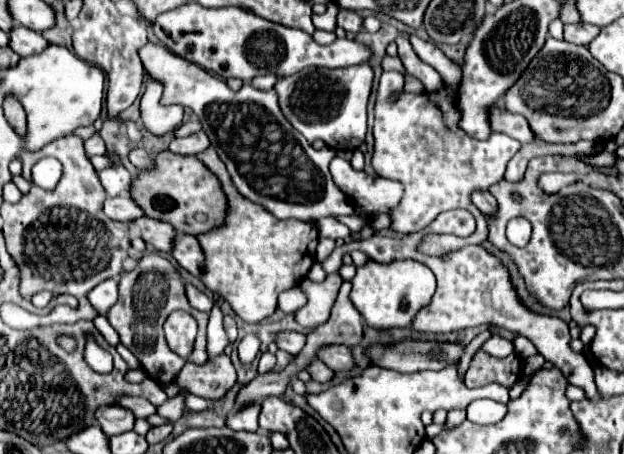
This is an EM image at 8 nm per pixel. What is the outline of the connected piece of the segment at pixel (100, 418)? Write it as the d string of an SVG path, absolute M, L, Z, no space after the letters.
M105 405L95 411L95 421L101 425L103 433L111 437L111 435L131 431L135 417L133 417L133 413L129 413L127 409L119 407L119 405Z

